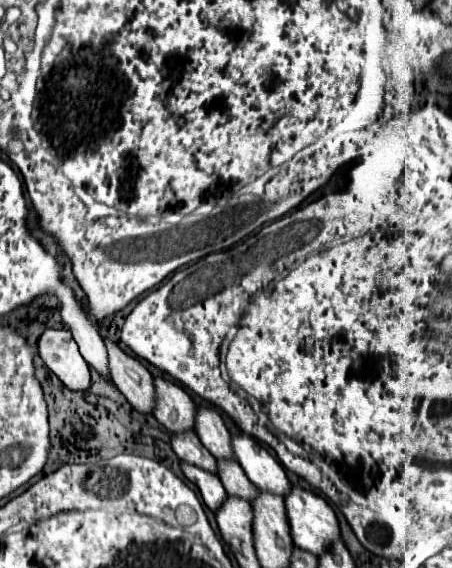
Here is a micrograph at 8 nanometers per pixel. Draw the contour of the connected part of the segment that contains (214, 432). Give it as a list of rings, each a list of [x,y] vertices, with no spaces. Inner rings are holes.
[[[198,408],[196,416],[196,434],[200,442],[210,450],[218,460],[234,460],[230,432],[224,426],[220,414],[212,408]]]

